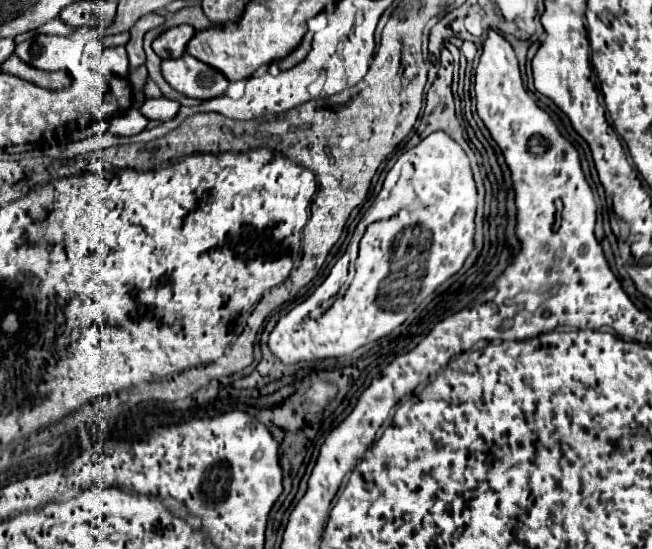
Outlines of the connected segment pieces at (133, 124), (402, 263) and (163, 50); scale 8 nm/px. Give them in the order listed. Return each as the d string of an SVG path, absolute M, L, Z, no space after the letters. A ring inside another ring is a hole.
M129 109L125 115L117 115L109 121L109 131L113 135L137 135L141 129L147 127L147 119L139 113L139 109Z
M443 131L431 133L417 147L405 151L387 173L381 193L361 217L345 255L335 263L329 277L311 297L283 315L271 331L269 347L273 355L277 355L285 365L339 357L389 335L427 295L431 295L445 279L463 267L467 255L473 251L475 209L477 189L469 159L449 135ZM417 227L421 227L421 231L429 231L429 235L421 239L421 231L417 231ZM405 231L413 231L413 235L409 235L409 239L397 239L397 235L405 235Z
M177 25L171 27L169 31L161 33L155 41L153 41L153 51L161 57L161 59L177 59L185 53L185 47L189 43L189 39L195 35L195 29L189 25Z

